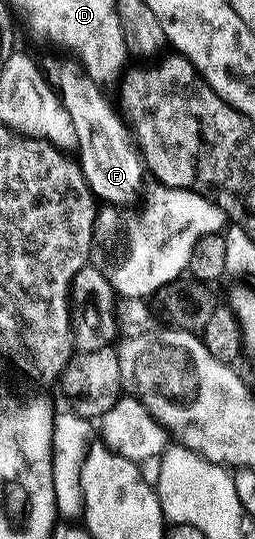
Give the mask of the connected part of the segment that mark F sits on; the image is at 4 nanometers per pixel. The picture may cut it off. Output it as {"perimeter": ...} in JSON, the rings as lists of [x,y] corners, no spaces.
{"perimeter":[[[66,57],[48,58],[46,65],[44,61],[44,72],[47,81],[62,98],[68,115],[72,115],[72,123],[76,123],[76,157],[82,166],[82,174],[99,202],[113,207],[126,205],[137,199],[138,192],[140,197],[144,189],[144,166],[136,142],[119,110],[112,101],[110,106],[109,99],[102,94],[103,86],[92,80],[77,60]]]}

